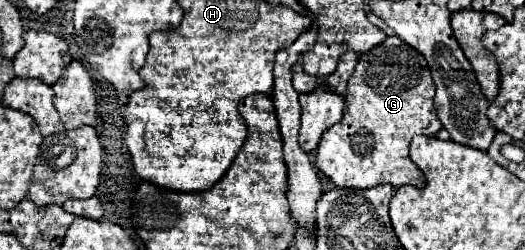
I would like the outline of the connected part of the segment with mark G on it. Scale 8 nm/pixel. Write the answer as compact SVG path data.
M387 37L381 45L359 57L357 67L347 83L347 109L343 111L343 121L327 129L323 133L323 141L317 149L315 165L319 171L329 177L335 187L347 187L347 189L371 189L381 183L389 183L395 189L403 185L423 187L423 173L413 165L409 159L409 143L415 135L437 135L441 129L441 121L435 113L433 105L435 97L435 83L431 79L427 61L421 57L419 51L409 47L399 37Z

